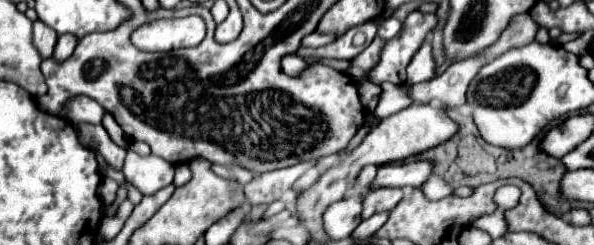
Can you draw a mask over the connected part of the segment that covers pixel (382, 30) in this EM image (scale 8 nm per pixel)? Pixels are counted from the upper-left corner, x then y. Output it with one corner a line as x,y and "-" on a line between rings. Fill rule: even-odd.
389,18
389,20
385,20
385,22
379,24
379,32
377,32
377,36
389,40
389,38
393,38
393,36
397,36
397,34
401,32
401,26
403,26
401,20
397,20
397,18

